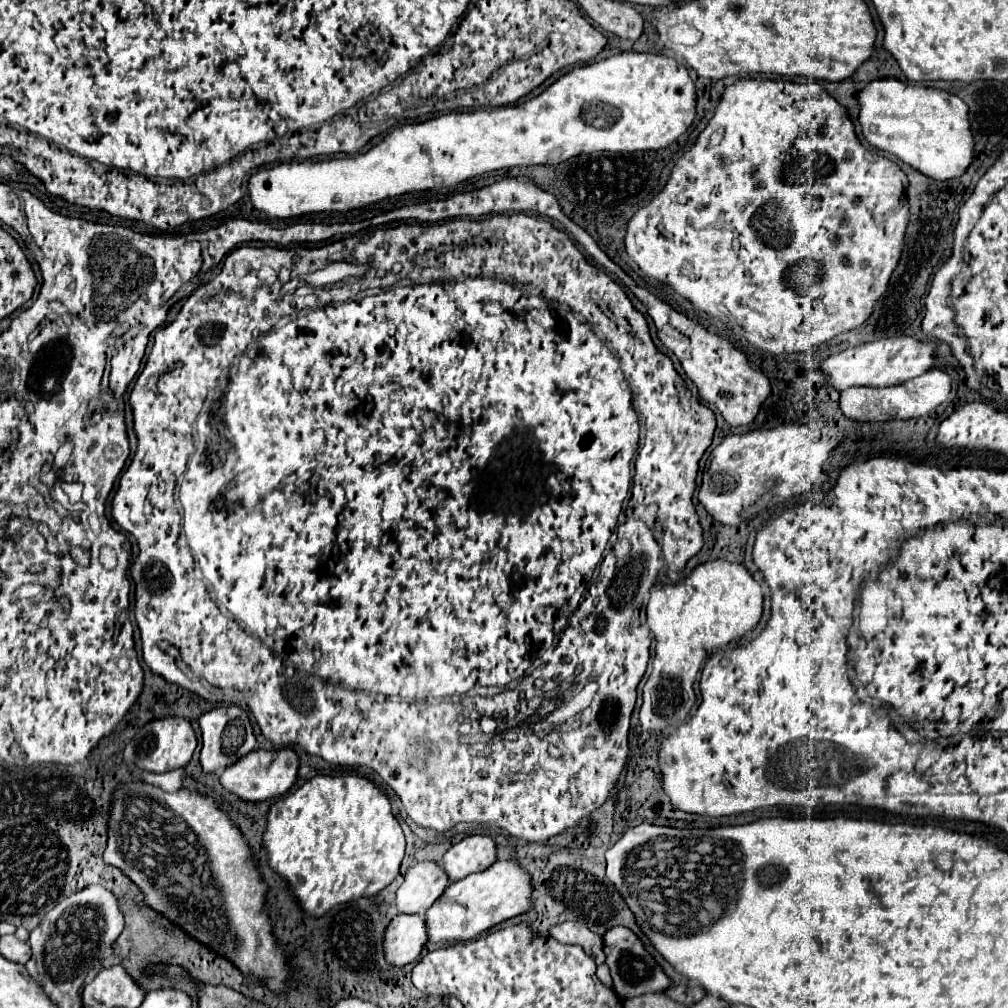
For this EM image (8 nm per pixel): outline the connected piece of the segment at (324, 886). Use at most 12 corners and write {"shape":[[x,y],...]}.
{"shape":[[318,775],[280,797],[268,867],[310,917],[404,859],[388,799]]}

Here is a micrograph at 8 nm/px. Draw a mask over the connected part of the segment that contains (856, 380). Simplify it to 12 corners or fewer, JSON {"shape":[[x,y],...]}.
{"shape":[[878,339],[824,359],[836,391],[898,385],[934,365],[934,343]]}

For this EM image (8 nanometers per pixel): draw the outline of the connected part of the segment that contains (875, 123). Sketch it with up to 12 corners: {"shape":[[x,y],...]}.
{"shape":[[890,77],[858,93],[862,135],[938,181],[974,141],[958,95]]}

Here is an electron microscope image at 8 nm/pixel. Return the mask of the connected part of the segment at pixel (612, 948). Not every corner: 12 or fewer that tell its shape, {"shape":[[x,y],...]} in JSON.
{"shape":[[626,927],[604,933],[606,965],[622,999],[670,987]]}

